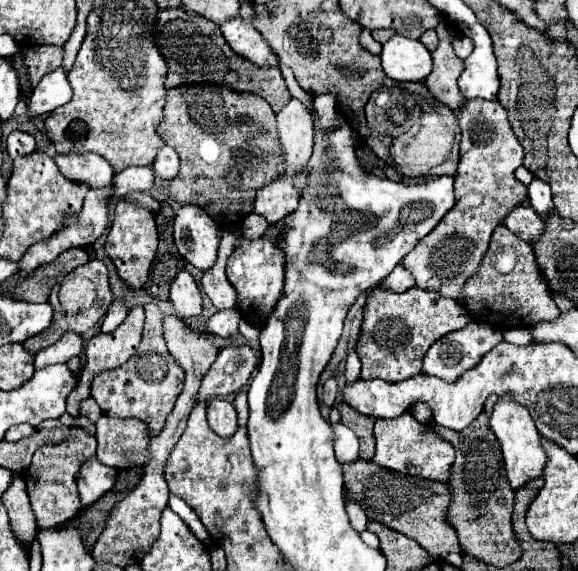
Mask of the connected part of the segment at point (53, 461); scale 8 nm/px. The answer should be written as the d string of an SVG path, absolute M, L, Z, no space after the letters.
M72 425L72 435L64 443L44 445L36 449L36 453L32 455L30 467L24 471L24 481L28 487L32 511L36 515L38 531L54 529L78 513L80 495L76 487L76 477L78 477L80 465L94 457L96 457L96 437L80 429L78 425Z

